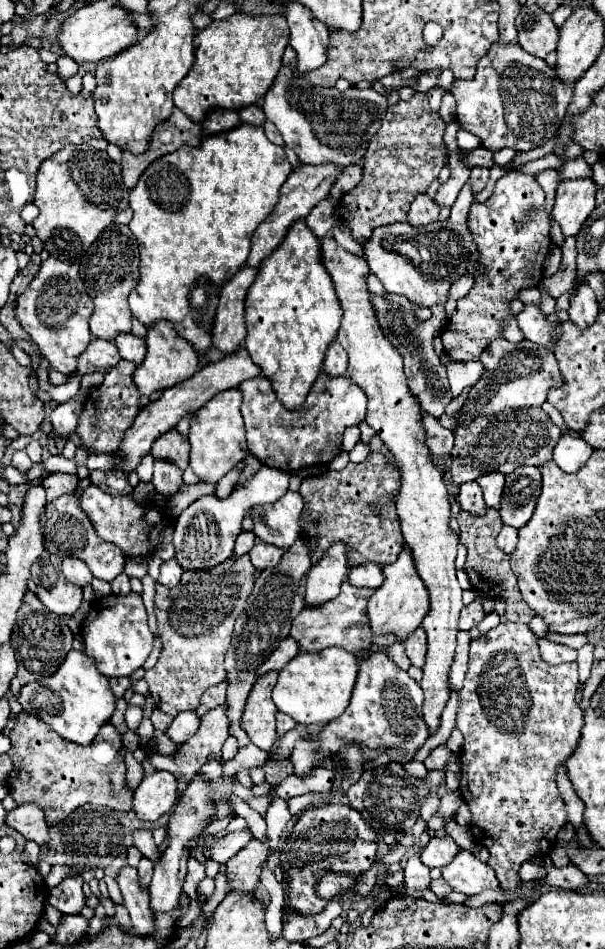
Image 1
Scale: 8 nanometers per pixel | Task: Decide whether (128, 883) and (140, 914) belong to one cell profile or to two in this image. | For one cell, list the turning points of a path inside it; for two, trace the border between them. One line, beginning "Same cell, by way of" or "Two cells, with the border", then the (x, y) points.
Same cell, by way of (135, 909)

